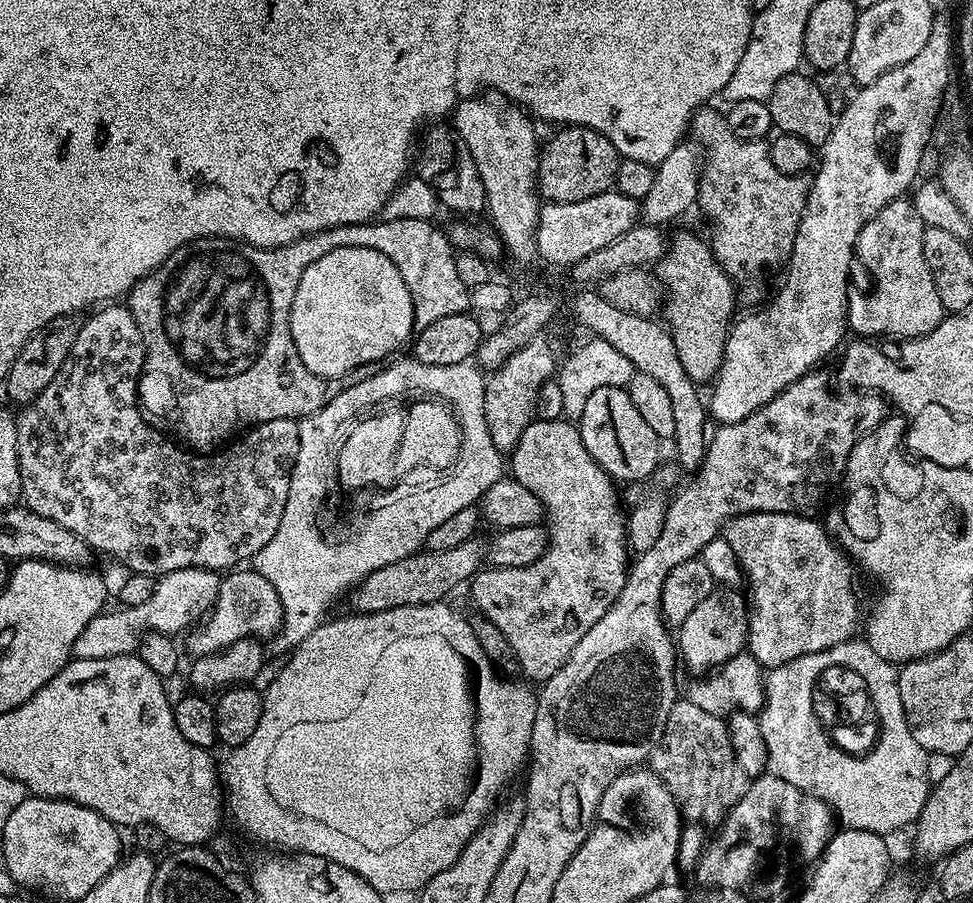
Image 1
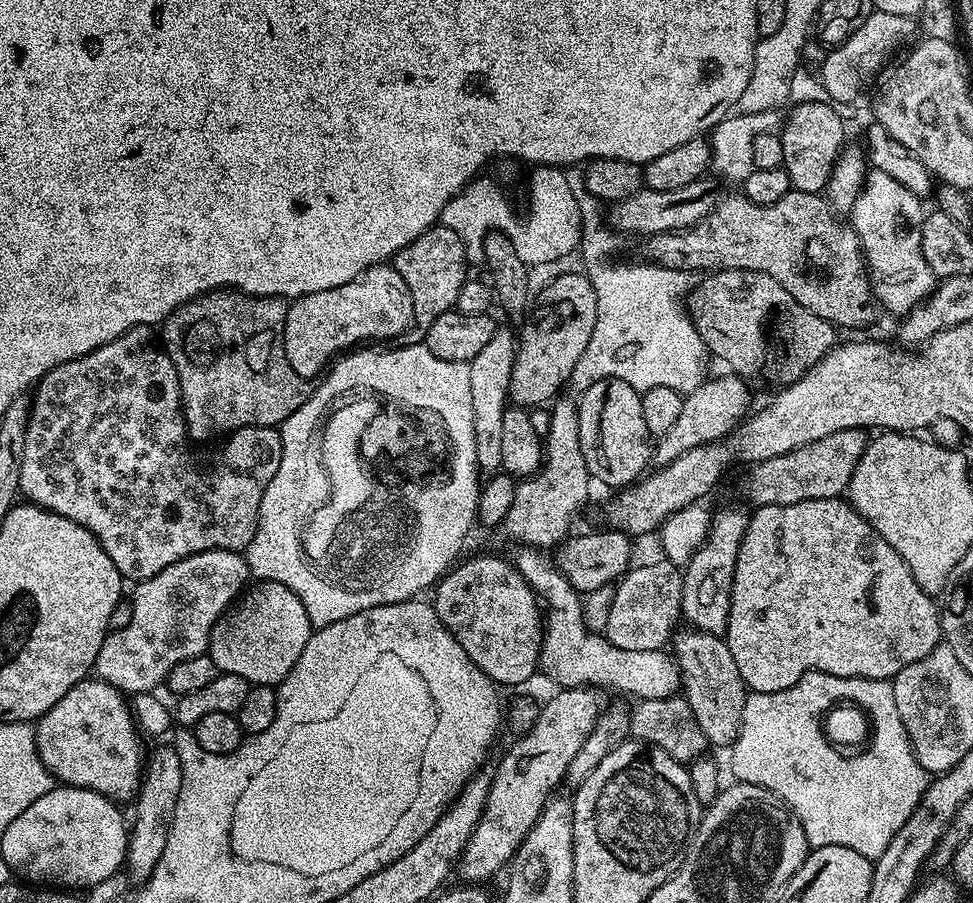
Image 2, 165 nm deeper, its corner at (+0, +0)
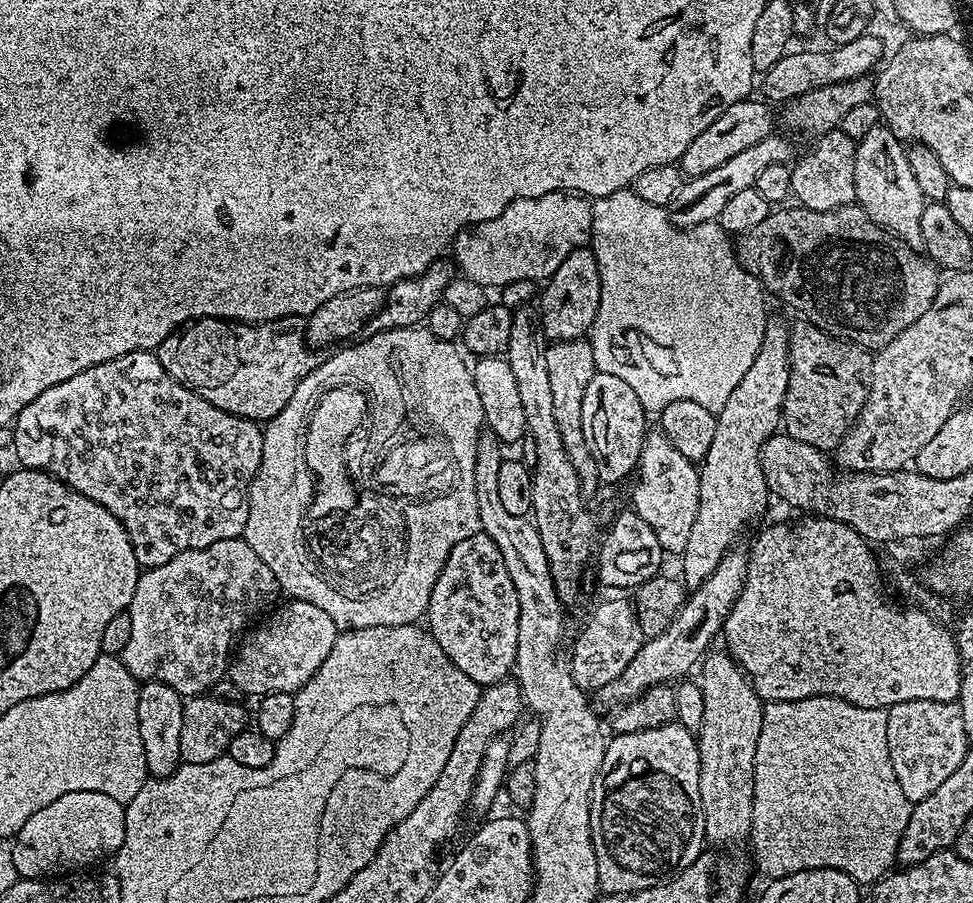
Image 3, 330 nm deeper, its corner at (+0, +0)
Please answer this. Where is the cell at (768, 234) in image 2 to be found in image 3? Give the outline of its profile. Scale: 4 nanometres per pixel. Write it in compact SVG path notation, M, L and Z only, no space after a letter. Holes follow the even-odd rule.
M857 203L847 204L834 210L810 210L799 206L788 207L780 206L769 211L765 220L758 222L758 226L754 226L754 230L743 233L734 244L740 265L750 274L754 274L771 295L773 292L778 299L785 300L794 311L800 312L796 314L799 314L808 323L818 326L822 331L829 332L831 336L838 336L841 340L849 340L852 344L860 344L869 350L885 348L890 342L894 342L894 338L898 338L898 334L902 334L902 330L906 330L906 326L914 326L914 322L918 322L918 318L922 318L922 314L926 314L926 310L934 302L942 283L941 273L927 256L909 246L896 233L887 232L882 226L875 224Z

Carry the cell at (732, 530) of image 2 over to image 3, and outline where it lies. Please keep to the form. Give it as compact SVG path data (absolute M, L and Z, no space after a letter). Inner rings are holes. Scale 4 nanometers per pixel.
M776 318L769 319L762 334L758 358L754 358L742 382L734 386L730 398L726 398L726 406L722 406L716 417L710 450L706 450L698 468L698 518L694 518L690 538L679 557L685 589L702 586L702 582L710 578L723 556L734 548L744 524L750 523L770 501L768 483L760 465L760 450L771 436L777 435L782 424L786 386L790 382L788 330L787 323L783 324Z

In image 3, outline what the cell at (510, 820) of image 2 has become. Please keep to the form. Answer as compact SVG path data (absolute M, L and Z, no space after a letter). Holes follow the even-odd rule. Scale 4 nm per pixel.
M733 548L727 552L710 578L702 582L702 586L691 589L682 610L670 622L668 631L660 632L657 636L648 636L638 654L634 654L630 666L626 666L626 670L622 670L622 674L618 674L614 682L599 688L598 696L612 704L611 706L619 706L635 696L640 696L648 688L668 686L687 677L687 672L692 667L693 671L713 647L714 636L721 633L725 618L744 585L747 569L748 553L745 549Z

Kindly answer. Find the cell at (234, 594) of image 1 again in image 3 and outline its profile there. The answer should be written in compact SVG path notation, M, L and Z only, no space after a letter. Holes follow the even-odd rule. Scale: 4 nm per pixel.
M293 599L286 602L271 614L268 622L256 628L254 626L243 635L234 657L229 661L227 679L234 682L243 695L250 694L253 698L259 698L270 693L290 692L294 694L317 672L317 668L324 662L324 658L328 656L335 644L340 630L330 614L310 602Z

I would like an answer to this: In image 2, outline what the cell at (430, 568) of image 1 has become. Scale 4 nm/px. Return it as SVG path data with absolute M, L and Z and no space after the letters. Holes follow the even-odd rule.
M575 399L559 400L550 408L550 428L542 440L544 459L541 466L533 476L517 483L514 502L502 525L502 531L510 539L517 540L517 545L537 550L555 549L573 531L572 519L588 500L590 477L578 434L578 404Z

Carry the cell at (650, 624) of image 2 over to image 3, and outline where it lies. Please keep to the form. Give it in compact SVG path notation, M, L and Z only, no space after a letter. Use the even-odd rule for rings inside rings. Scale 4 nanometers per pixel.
M624 600L602 601L593 610L592 617L585 622L584 629L576 636L576 645L572 648L572 664L570 663L572 680L578 687L584 689L585 693L595 693L602 686L614 682L614 678L618 678L618 674L622 674L622 670L626 670L626 666L630 666L634 654L638 654L645 639L645 632L638 626L635 607L629 601L628 604Z

